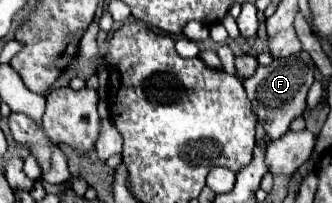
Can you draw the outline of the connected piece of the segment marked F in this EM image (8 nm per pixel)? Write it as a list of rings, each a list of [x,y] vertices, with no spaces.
[[[298,54],[284,60],[274,60],[268,66],[258,66],[258,70],[244,80],[248,100],[252,102],[252,112],[262,124],[270,140],[282,138],[290,128],[290,122],[306,110],[306,94],[314,82],[314,62],[298,62]]]

